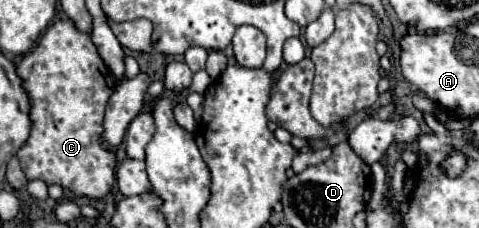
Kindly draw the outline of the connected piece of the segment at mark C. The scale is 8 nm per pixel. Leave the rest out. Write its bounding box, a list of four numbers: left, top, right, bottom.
[16,19,116,199]

